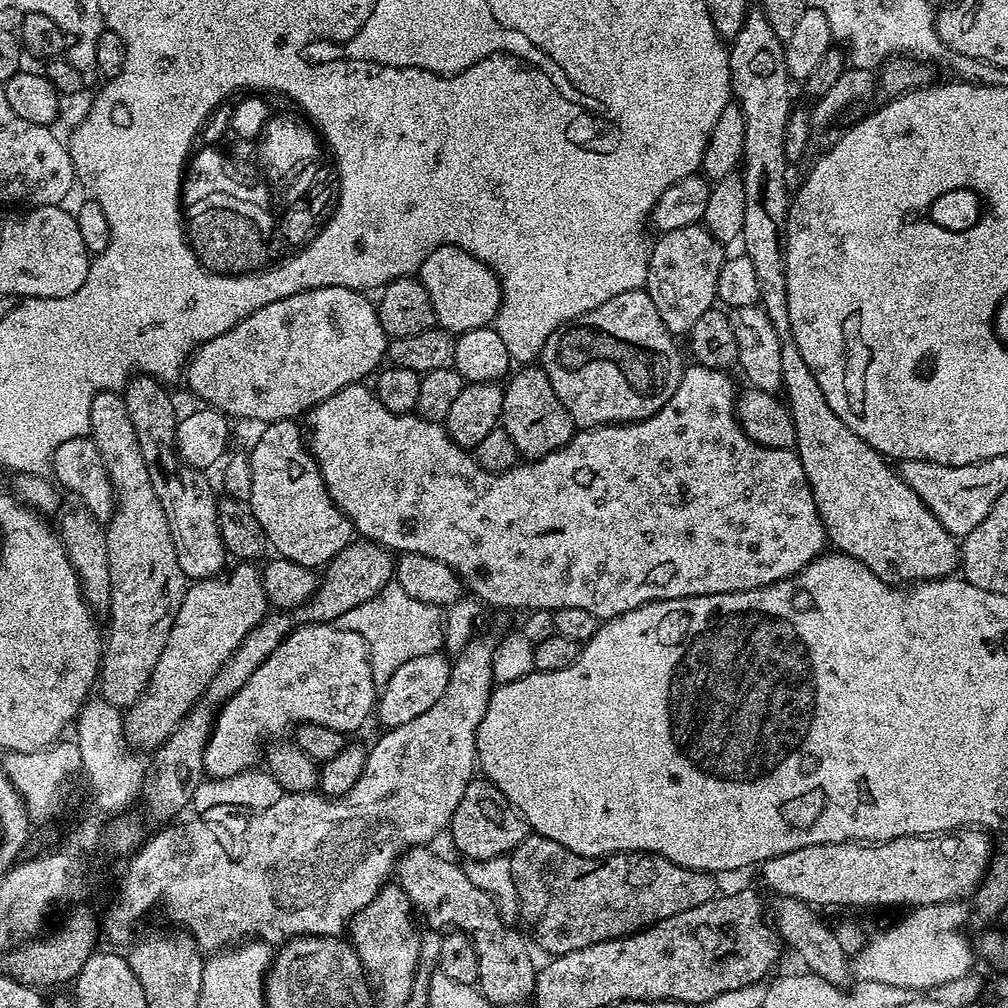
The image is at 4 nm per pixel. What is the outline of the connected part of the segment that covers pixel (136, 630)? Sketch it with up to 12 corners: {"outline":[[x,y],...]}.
{"outline":[[119,391],[88,430],[116,506],[98,692],[146,690],[189,581]]}

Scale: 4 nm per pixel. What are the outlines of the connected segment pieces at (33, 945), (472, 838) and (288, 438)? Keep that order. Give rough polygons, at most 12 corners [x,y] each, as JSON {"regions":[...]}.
{"regions":[[[72,908],[52,933],[5,951],[3,975],[45,990],[97,951],[98,916]],[[474,778],[454,810],[469,861],[507,857],[530,824],[492,781]],[[295,419],[250,448],[269,545],[323,569],[354,539]]]}

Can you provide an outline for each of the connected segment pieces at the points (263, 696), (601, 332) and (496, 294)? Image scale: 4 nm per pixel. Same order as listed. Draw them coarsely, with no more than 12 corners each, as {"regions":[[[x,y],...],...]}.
{"regions":[[[302,624],[220,705],[204,770],[257,767],[301,722],[356,732],[378,686],[366,642]],[[647,291],[555,328],[538,360],[580,430],[658,414],[682,375]],[[438,246],[418,273],[436,324],[487,328],[500,280],[474,254]]]}

